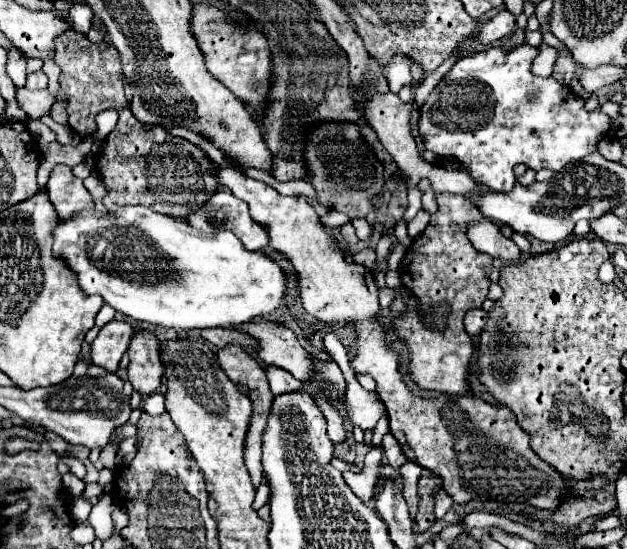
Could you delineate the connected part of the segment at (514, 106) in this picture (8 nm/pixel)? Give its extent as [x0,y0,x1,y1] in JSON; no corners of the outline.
[418,43,610,191]

